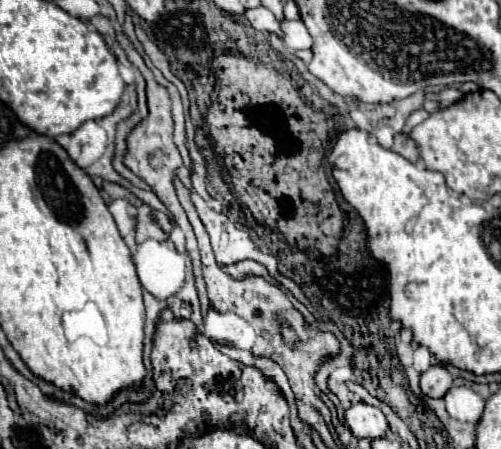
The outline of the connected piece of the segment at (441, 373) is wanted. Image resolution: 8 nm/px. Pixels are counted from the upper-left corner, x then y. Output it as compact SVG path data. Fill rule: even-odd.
M443 364L429 366L429 370L421 374L421 390L423 390L423 394L427 394L431 398L445 396L445 392L451 386L453 386L453 378Z

